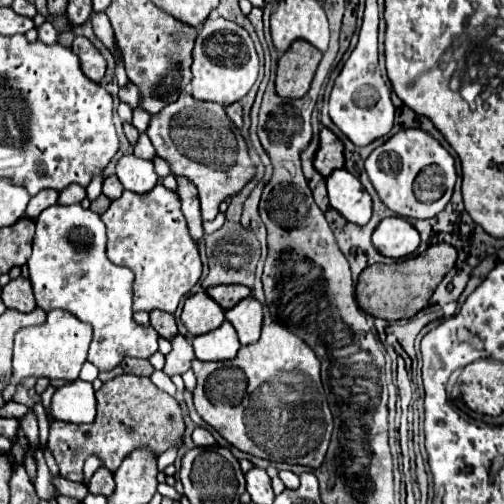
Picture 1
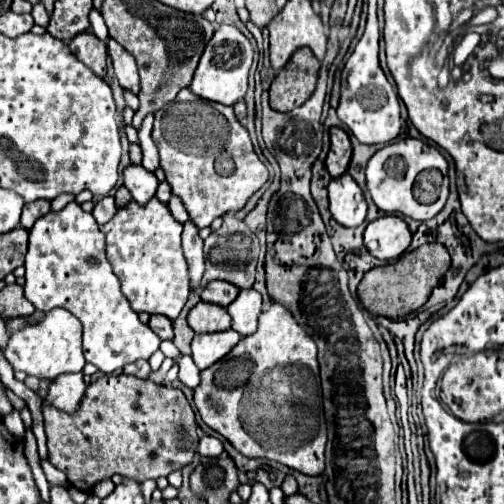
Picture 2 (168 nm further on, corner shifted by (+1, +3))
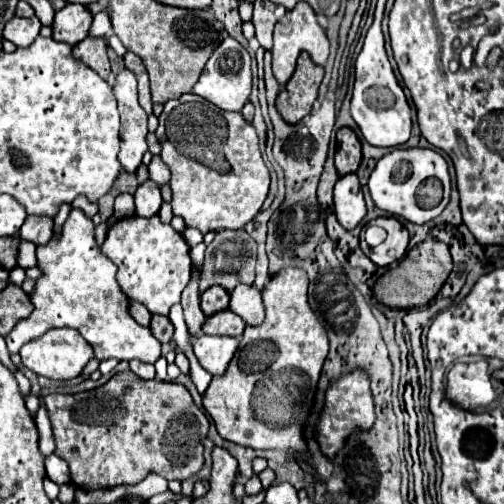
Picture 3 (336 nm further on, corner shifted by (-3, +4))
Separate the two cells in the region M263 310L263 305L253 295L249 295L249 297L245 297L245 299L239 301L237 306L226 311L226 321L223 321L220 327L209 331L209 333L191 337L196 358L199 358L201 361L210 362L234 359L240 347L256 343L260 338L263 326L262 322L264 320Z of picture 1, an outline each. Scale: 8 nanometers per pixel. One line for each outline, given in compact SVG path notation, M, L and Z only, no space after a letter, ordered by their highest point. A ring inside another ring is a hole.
M245 297L225 313L226 320L233 325L242 346L256 343L260 338L263 322L263 305L253 297Z
M227 320L217 329L191 338L195 356L201 361L221 362L234 359L242 347L235 328Z

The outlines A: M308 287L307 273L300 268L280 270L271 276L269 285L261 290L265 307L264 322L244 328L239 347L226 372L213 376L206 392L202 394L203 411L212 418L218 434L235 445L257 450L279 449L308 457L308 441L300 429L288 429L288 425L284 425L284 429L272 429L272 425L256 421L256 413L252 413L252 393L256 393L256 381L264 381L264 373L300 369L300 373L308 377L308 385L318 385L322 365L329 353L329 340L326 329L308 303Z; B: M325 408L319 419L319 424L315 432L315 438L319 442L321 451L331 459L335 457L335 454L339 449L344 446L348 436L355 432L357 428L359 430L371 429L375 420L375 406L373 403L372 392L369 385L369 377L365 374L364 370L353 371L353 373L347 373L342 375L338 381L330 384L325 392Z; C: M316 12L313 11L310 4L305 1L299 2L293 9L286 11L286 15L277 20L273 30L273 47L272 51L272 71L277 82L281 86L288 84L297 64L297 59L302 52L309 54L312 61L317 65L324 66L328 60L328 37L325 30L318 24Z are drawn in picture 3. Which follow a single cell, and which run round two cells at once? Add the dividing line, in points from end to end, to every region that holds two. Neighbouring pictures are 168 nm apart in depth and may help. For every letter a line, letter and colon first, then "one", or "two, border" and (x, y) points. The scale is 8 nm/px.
A: one
B: one
C: one

